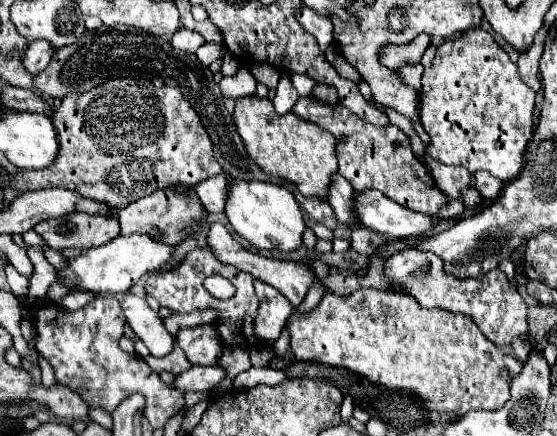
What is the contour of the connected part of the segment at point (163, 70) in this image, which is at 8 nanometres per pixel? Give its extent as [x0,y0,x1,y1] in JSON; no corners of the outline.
[35,25,337,231]

